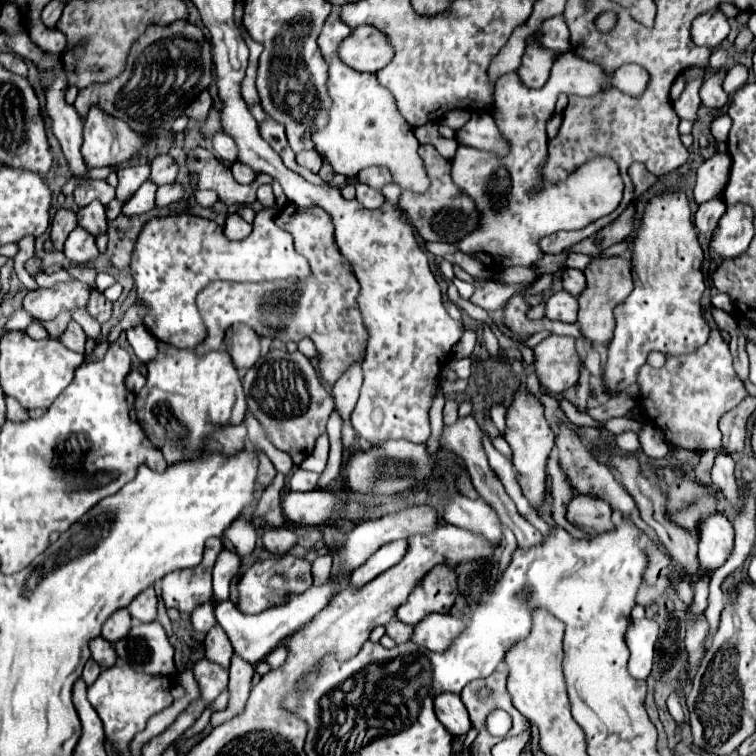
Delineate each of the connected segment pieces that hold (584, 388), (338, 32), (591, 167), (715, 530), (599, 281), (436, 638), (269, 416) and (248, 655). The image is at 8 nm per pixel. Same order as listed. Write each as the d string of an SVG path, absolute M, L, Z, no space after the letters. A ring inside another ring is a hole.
M582 366L578 384L574 384L572 388L568 388L568 390L562 392L562 398L566 398L566 400L570 400L572 404L576 404L578 410L582 410L582 412L588 408L588 398L590 398L590 384L588 384L588 378L590 378L590 374L588 374L588 370Z
M334 6L332 12L330 12L330 16L328 16L328 20L326 20L326 24L324 24L324 28L322 28L322 34L318 38L318 46L320 46L322 54L324 54L324 58L334 56L336 50L338 50L338 46L342 44L342 40L350 32L352 30L340 20L340 8Z
M574 52L556 58L550 80L538 90L526 88L516 72L508 72L498 78L494 120L498 122L498 130L502 130L510 142L510 154L506 154L506 158L498 158L496 154L459 146L452 160L452 180L472 200L476 200L482 216L480 228L458 242L464 254L482 262L482 252L486 252L484 256L490 256L494 264L502 264L504 268L532 266L542 258L542 250L538 246L542 236L558 230L586 228L620 204L624 184L618 174L618 166L610 158L594 158L580 166L570 180L558 184L544 182L540 178L540 168L546 162L548 150L546 122L554 114L558 94L572 92L578 96L594 96L606 86L606 82L608 76L600 66L578 58Z
M720 512L710 514L700 524L698 560L700 566L714 572L720 568L734 548L734 528L726 516Z
M610 256L610 258L592 258L590 264L584 270L586 274L586 290L578 296L580 312L578 322L582 328L582 334L590 338L596 344L608 344L614 332L614 306L620 304L630 292L632 292L632 276L630 276L630 260L622 256Z
M430 614L426 616L418 626L414 626L412 640L428 650L442 652L458 638L458 634L466 628L466 622L462 618L450 616L450 614Z
M270 350L246 372L242 384L248 410L262 422L268 440L278 450L288 452L298 466L308 454L312 454L316 438L326 432L328 416L334 410L334 398L324 388L312 362L302 352Z
M330 580L324 586L312 586L302 594L288 596L288 602L284 606L268 608L266 612L256 614L256 616L248 616L248 614L238 612L238 608L230 600L220 602L214 612L216 612L218 624L228 634L234 652L240 658L244 658L246 662L256 664L256 662L262 662L266 658L266 654L270 654L270 650L274 650L278 644L282 644L284 638L288 638L290 634L294 634L302 626L306 626L314 618L314 614L318 614L332 600L332 594L334 594L334 586L332 586L332 580Z

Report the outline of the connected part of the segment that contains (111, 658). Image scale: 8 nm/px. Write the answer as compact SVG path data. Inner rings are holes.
M102 636L100 638L94 638L90 642L90 650L92 650L92 658L100 664L102 670L110 668L116 664L116 652L114 652L114 646L110 642L106 642Z

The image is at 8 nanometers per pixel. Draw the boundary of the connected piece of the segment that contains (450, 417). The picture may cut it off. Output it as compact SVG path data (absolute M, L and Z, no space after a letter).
M446 398L444 406L444 424L454 424L458 420L458 402L454 398Z

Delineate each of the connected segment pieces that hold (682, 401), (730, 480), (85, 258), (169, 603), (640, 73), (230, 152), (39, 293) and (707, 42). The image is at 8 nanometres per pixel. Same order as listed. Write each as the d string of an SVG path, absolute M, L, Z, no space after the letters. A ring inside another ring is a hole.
M716 328L710 332L708 342L696 352L666 356L666 366L660 370L648 364L642 366L638 384L642 388L640 402L646 402L642 404L646 418L666 432L666 438L672 446L696 452L722 448L722 432L718 430L718 420L728 410L736 408L748 394L744 382L732 368L732 354L728 344L722 340Z
M718 452L716 460L714 460L714 466L712 466L712 484L716 488L722 490L724 498L732 504L732 506L738 506L740 502L740 494L738 494L738 488L736 488L736 480L734 480L734 460L728 452Z
M76 228L72 230L72 234L68 236L66 244L64 244L64 254L70 262L74 264L86 264L90 260L98 258L98 248L94 242L94 236L90 232L86 232L84 228Z
M210 538L206 542L204 560L194 570L178 570L164 576L162 600L166 608L176 608L182 614L192 614L196 606L210 602L212 568L222 550L224 550L222 540Z
M626 64L620 66L610 80L620 92L628 94L628 96L638 96L642 94L642 90L646 90L646 82L650 82L650 74L646 74L646 70L642 70L642 66L634 66L634 64Z
M218 132L218 134L214 136L212 142L214 142L214 150L216 150L216 154L218 154L222 160L228 160L228 162L234 162L234 160L236 160L238 148L236 148L236 142L234 142L228 134Z
M82 282L58 284L54 288L38 288L24 298L24 310L42 322L54 320L62 308L74 310L88 304L88 286Z
M720 8L708 10L706 14L700 14L692 22L692 40L698 46L708 46L708 48L718 48L730 32L728 20Z

